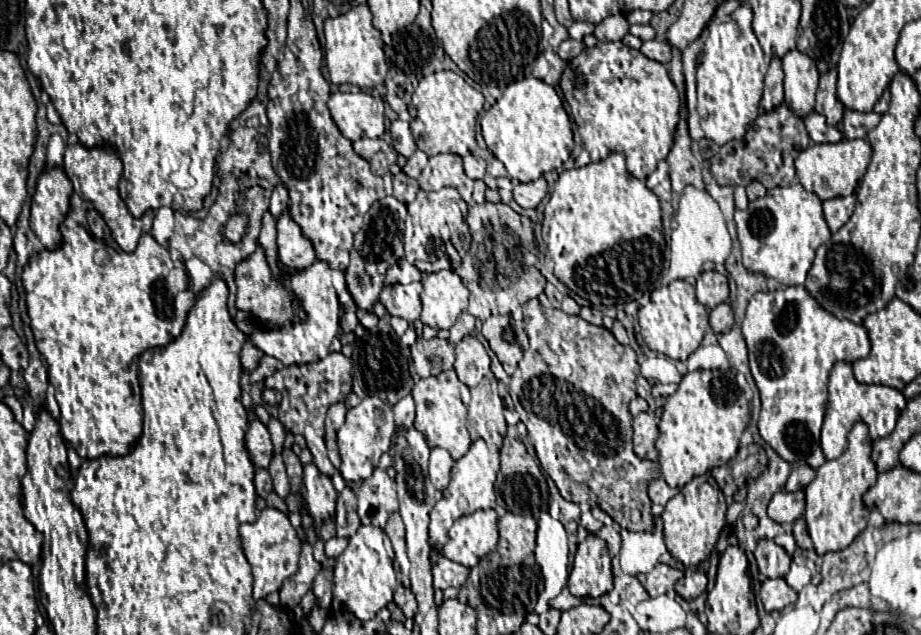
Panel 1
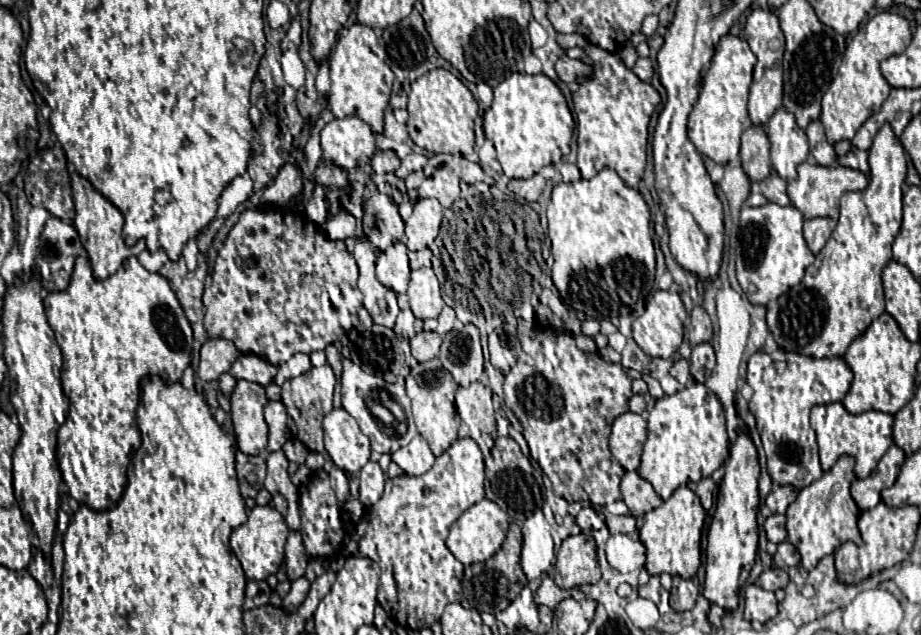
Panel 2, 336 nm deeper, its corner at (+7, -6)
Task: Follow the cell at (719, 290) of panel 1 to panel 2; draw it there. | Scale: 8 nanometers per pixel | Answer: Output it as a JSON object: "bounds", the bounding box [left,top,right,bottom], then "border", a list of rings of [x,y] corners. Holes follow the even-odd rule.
{"bounds":[688,306,712,346],"border":[[[700,306],[692,310],[692,330],[694,332],[688,334],[688,340],[692,346],[712,340],[712,322],[710,322],[706,310]]]}

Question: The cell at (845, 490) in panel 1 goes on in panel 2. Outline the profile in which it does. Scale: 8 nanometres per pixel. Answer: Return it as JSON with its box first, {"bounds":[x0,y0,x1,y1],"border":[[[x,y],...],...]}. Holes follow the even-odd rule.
{"bounds":[786,456,862,570],"border":[[[840,456],[838,462],[824,472],[824,476],[804,490],[800,490],[798,498],[788,506],[786,510],[786,530],[788,530],[788,542],[800,552],[804,570],[812,570],[824,556],[834,554],[838,546],[844,542],[862,544],[860,532],[858,532],[858,506],[850,496],[850,480],[854,480],[854,458],[852,456]]]}

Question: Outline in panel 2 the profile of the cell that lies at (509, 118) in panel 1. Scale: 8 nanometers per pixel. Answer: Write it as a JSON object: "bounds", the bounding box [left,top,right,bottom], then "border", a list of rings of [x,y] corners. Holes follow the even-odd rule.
{"bounds":[484,72,574,178],"border":[[[514,72],[494,88],[494,102],[484,114],[484,132],[496,146],[504,174],[508,178],[530,178],[542,166],[554,162],[558,138],[568,138],[570,152],[574,120],[564,94],[548,76]]]}

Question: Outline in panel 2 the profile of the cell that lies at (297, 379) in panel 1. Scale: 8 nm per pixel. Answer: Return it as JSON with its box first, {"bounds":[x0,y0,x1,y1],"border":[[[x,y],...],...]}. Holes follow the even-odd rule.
{"bounds":[282,364,334,452],"border":[[[328,364],[320,368],[312,368],[308,374],[296,376],[288,380],[282,386],[282,402],[286,404],[288,414],[287,426],[289,430],[298,430],[295,437],[308,446],[312,452],[324,452],[324,442],[322,442],[322,418],[332,410],[332,392],[334,392],[334,372]],[[306,396],[308,396],[308,406],[306,406]],[[291,418],[291,419],[290,419]]]}

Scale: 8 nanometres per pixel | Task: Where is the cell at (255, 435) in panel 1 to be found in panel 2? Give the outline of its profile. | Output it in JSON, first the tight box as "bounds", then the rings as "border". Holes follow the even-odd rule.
{"bounds":[230,380,268,454],"border":[[[238,380],[234,392],[230,394],[230,412],[232,412],[232,424],[234,424],[234,434],[236,434],[236,444],[244,454],[264,454],[266,444],[268,444],[268,424],[264,420],[264,402],[266,392],[262,384],[248,382],[248,380]]]}

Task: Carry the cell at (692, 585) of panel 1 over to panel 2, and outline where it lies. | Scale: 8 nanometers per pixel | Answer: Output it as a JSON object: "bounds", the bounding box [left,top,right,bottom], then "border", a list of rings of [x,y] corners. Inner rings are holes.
{"bounds":[670,576,699,610],"border":[[[680,576],[672,578],[672,590],[670,590],[670,606],[674,610],[692,610],[694,602],[699,595],[698,585],[692,580],[682,580]]]}

